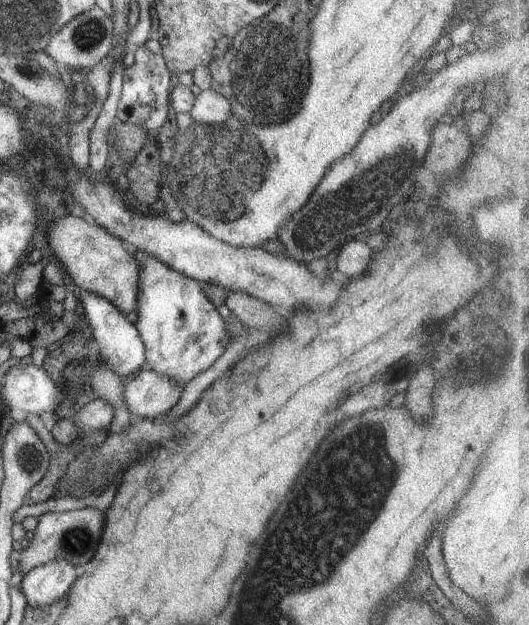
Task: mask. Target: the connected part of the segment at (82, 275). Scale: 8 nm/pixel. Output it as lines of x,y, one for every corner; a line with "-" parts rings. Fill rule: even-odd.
68,214
56,219
49,226
48,242
48,250
54,252
72,280
82,290
102,295
125,315
137,310
139,264
134,250
121,238
110,234
103,226
87,217

